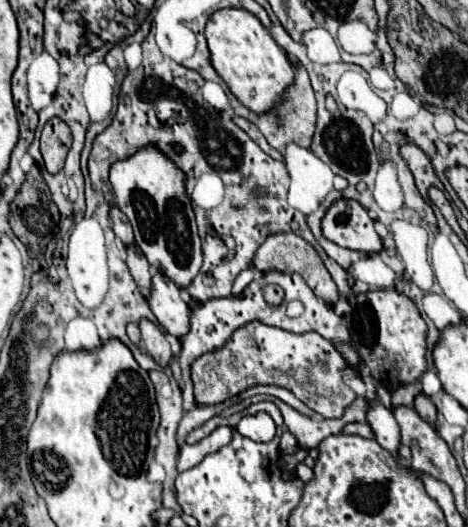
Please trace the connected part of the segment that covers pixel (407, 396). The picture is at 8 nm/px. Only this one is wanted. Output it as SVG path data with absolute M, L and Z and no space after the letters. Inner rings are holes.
M421 381L401 385L401 387L395 389L393 395L391 395L392 406L409 406L413 403L415 397L417 397L419 393L421 393Z

